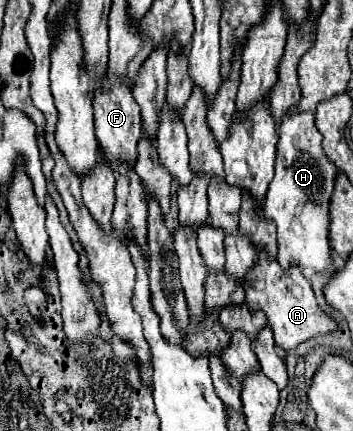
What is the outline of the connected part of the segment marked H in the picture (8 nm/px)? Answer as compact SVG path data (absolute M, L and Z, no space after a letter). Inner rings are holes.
M291 111L279 123L275 177L265 195L263 217L277 227L277 263L285 271L291 267L301 267L303 271L325 271L331 267L329 203L337 167L325 157L321 139L311 113Z

